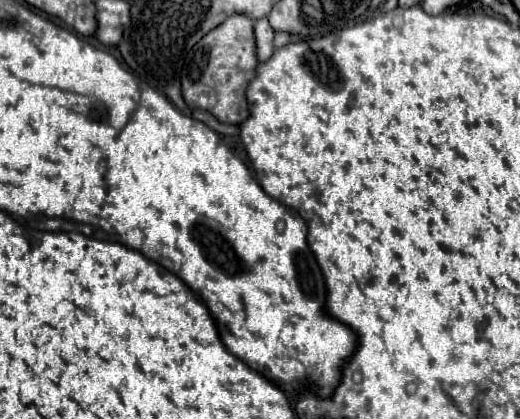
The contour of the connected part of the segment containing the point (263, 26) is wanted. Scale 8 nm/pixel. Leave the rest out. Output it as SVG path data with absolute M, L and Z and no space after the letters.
M261 17L259 21L255 21L253 33L255 33L257 59L259 61L267 61L273 55L273 51L275 51L275 45L273 45L273 29L271 29L267 17Z

